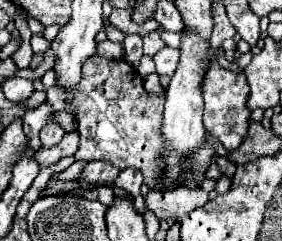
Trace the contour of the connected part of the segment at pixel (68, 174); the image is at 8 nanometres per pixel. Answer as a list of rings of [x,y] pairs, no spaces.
[[[75,161],[71,167],[67,167],[67,169],[63,169],[63,171],[59,171],[59,173],[55,173],[55,175],[51,175],[51,179],[61,179],[61,181],[73,181],[79,173],[81,173],[81,169],[85,167],[85,163],[81,163],[81,161]]]

